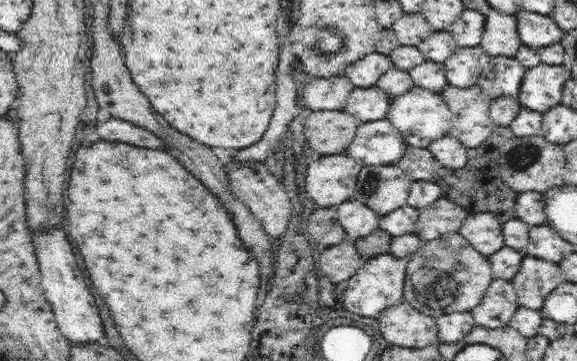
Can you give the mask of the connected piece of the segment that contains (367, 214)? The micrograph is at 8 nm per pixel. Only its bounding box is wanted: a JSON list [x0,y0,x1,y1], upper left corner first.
[337,200,381,238]

